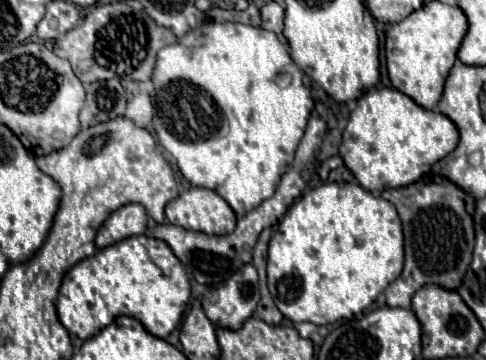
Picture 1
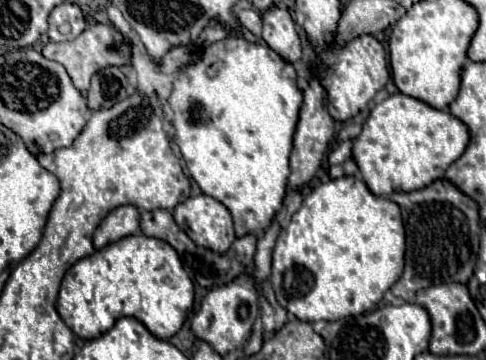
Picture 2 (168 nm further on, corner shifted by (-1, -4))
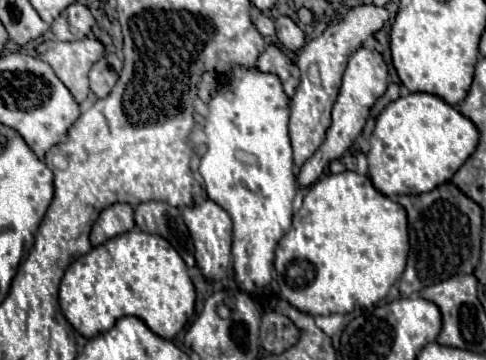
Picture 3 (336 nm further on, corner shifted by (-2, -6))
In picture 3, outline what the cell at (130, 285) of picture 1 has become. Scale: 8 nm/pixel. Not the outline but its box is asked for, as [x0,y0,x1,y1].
[59,228,195,338]

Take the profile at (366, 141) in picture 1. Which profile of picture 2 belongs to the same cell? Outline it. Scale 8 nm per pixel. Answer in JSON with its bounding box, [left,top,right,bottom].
[352,92,470,196]

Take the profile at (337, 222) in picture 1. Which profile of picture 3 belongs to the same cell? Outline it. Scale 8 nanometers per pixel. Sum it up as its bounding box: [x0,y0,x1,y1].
[275,170,409,314]

